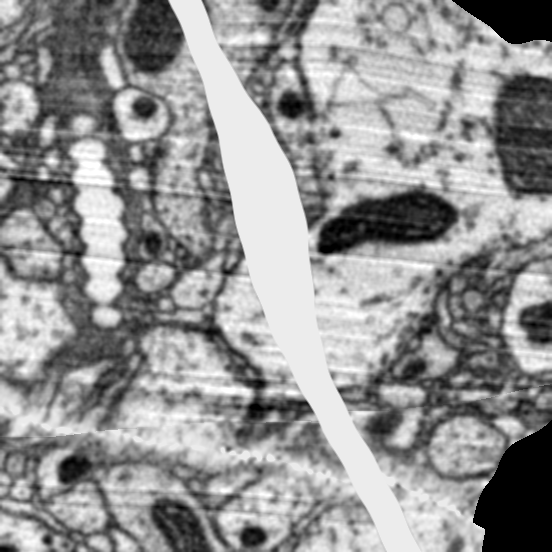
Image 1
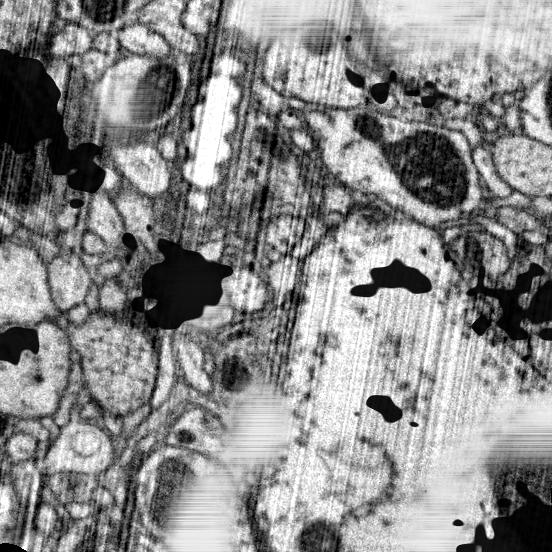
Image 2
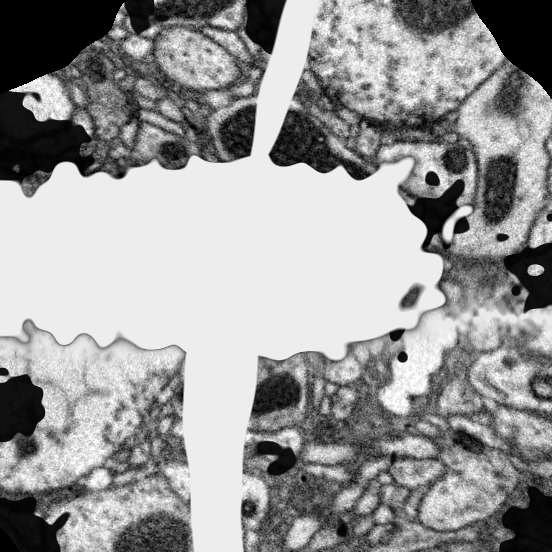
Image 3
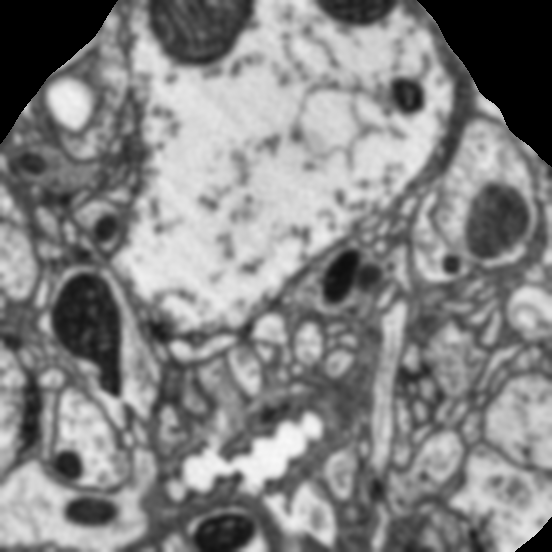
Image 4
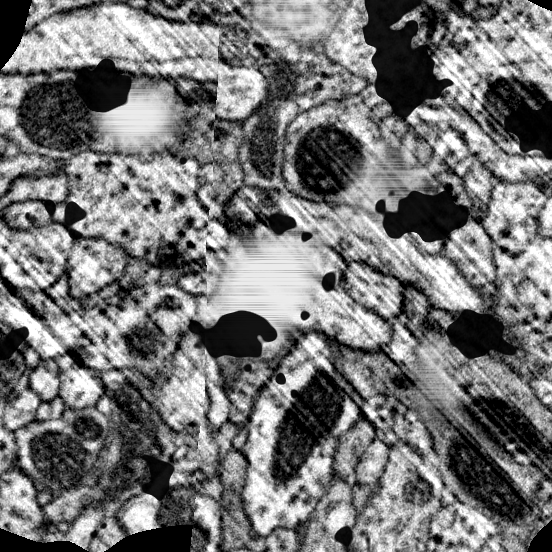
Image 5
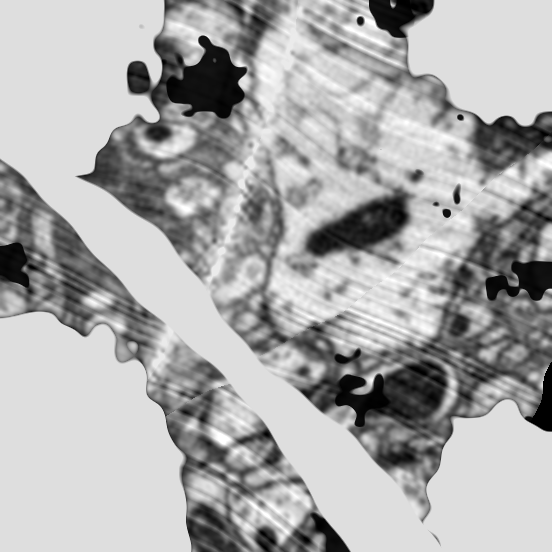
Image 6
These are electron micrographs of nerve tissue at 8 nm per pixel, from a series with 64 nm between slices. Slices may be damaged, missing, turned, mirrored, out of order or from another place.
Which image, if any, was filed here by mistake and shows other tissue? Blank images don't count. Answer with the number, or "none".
5

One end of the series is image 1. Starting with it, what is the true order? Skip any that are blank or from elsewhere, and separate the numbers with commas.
1, 6, 3, 4, 2

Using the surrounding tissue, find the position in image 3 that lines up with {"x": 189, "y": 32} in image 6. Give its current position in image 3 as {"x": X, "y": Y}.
{"x": 97, "y": 549}

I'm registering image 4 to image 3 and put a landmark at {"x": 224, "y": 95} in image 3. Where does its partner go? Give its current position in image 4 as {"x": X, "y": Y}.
{"x": 46, "y": 285}

